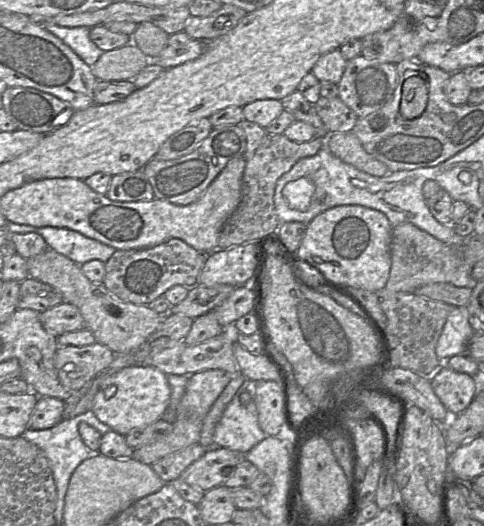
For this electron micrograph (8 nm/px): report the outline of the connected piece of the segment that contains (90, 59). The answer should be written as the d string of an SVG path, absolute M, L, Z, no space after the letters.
M50 23L43 26L47 31L61 39L90 67L104 53L91 41L89 36L91 28L89 27L80 26L69 28Z

